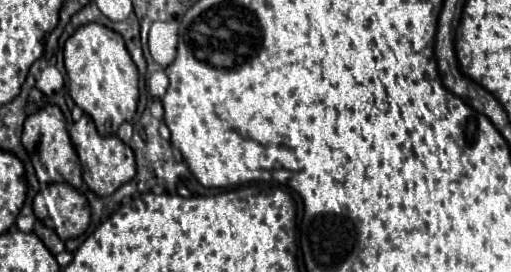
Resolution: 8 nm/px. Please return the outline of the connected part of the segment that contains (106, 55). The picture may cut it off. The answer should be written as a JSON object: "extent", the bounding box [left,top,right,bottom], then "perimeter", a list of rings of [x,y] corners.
{"extent":[63,23,139,135],"perimeter":[[[85,23],[65,41],[63,57],[73,101],[93,117],[101,135],[115,135],[123,121],[133,119],[139,97],[137,69],[123,37],[105,25]]]}

